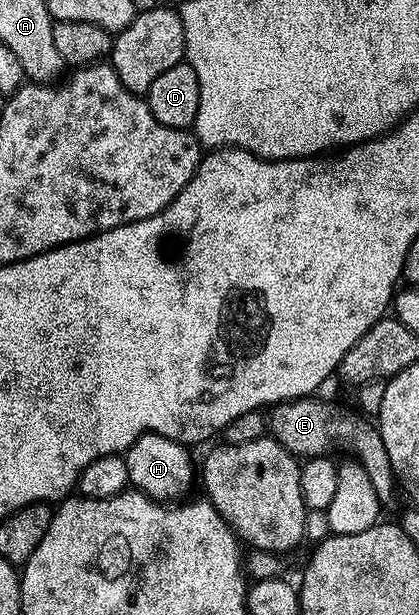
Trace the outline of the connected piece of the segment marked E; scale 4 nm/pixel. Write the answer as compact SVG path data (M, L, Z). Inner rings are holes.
M307 395L273 406L268 413L268 429L274 440L298 459L321 457L329 454L329 449L347 449L350 452L347 454L359 461L364 471L368 471L368 479L372 479L372 487L376 487L376 495L381 504L390 505L394 501L394 485L396 489L392 459L388 459L384 439L377 428L365 416L354 413L349 413L330 401L321 401L318 395Z

